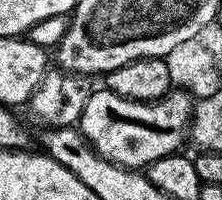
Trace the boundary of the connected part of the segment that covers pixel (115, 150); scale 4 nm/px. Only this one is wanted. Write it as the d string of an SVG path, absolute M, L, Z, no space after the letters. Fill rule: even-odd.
M98 87L90 92L79 128L100 157L124 169L141 171L155 163L155 159L163 159L163 155L171 155L182 148L181 144L189 137L194 104L194 98L178 88L158 101L136 101Z

